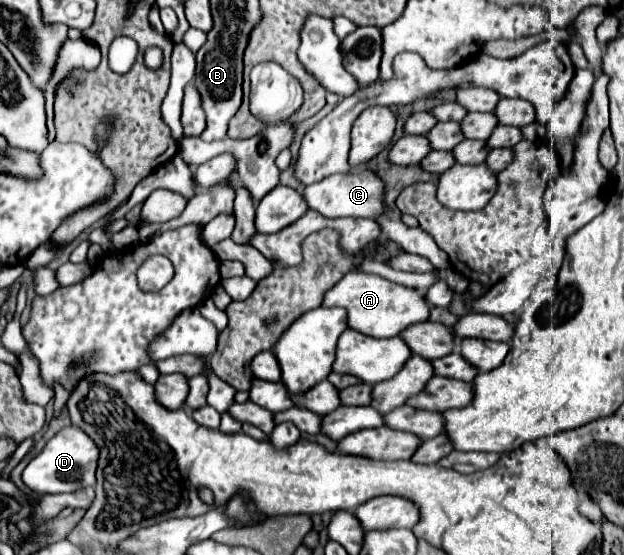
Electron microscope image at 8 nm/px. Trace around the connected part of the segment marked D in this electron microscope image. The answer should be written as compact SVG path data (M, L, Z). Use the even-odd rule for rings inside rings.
M65 426L59 430L47 446L31 460L31 464L23 472L23 482L39 492L39 494L61 494L61 492L75 492L79 488L95 486L95 470L99 462L99 448L95 442L79 428L79 426Z

